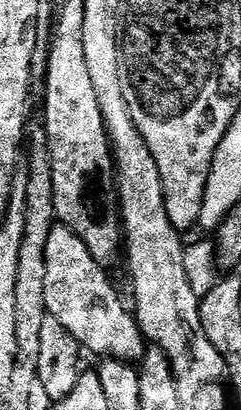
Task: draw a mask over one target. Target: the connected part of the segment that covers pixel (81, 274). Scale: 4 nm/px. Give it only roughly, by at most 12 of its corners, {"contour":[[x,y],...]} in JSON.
{"contour":[[57,225],[45,305],[80,348],[134,364],[134,314],[85,241]]}

